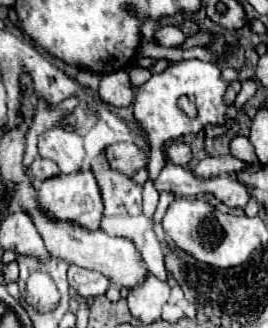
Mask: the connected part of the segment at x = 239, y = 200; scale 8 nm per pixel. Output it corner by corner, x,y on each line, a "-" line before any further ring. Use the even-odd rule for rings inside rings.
221,174
205,182
207,182
207,192
211,192
219,202
223,202
229,208
237,206
243,208
251,198
251,188
231,174

